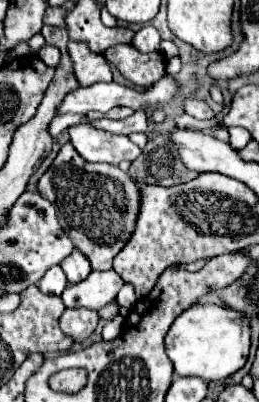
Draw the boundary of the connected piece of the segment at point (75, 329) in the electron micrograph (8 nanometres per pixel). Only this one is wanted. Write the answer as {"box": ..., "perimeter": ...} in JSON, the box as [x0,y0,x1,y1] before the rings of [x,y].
{"box":[60,307,98,343],"perimeter":[[[84,307],[66,309],[60,317],[62,331],[74,337],[76,343],[82,343],[86,337],[90,337],[96,325],[98,325],[98,313],[94,309],[84,309]]]}

